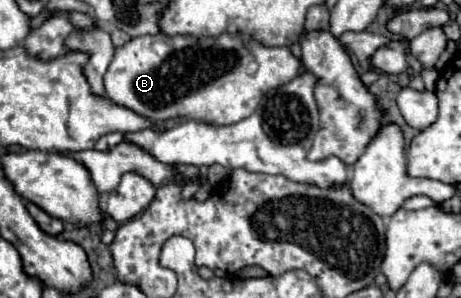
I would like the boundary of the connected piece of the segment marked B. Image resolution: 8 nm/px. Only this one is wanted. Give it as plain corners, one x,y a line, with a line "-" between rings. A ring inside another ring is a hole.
158,33
116,47
104,87
108,99
154,121
186,117
230,125
248,117
266,91
288,85
300,67
302,63
290,45
266,47
246,33
218,37

